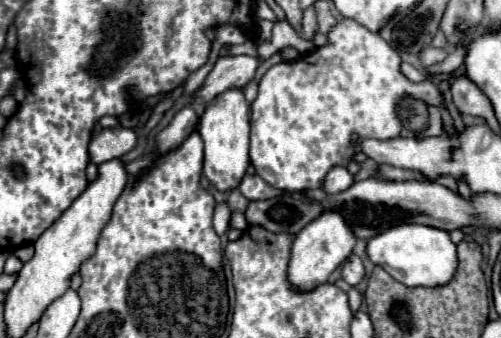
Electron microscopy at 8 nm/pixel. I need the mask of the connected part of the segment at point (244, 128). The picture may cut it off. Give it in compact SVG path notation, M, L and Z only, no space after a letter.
M228 88L222 94L218 94L214 100L210 100L200 116L198 134L204 140L204 176L220 192L238 188L250 164L250 156L248 156L250 106L244 98L244 92L240 88Z

